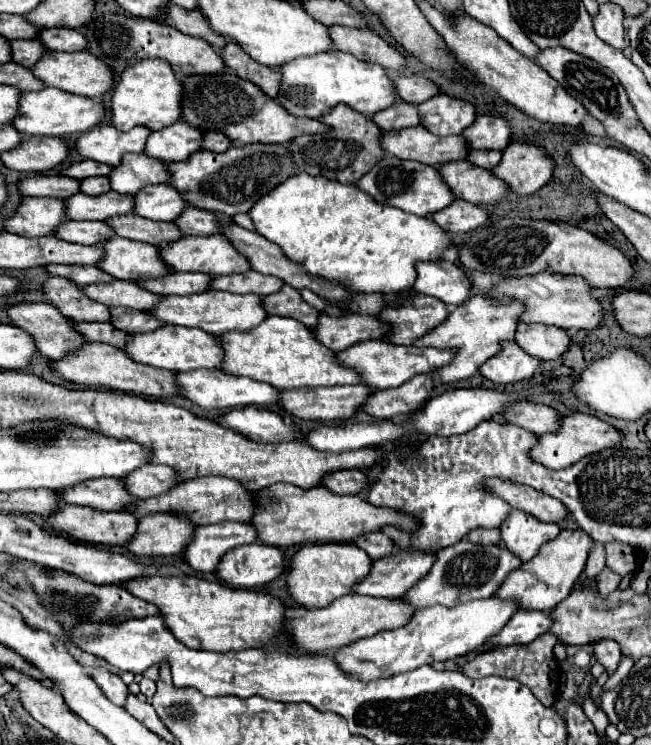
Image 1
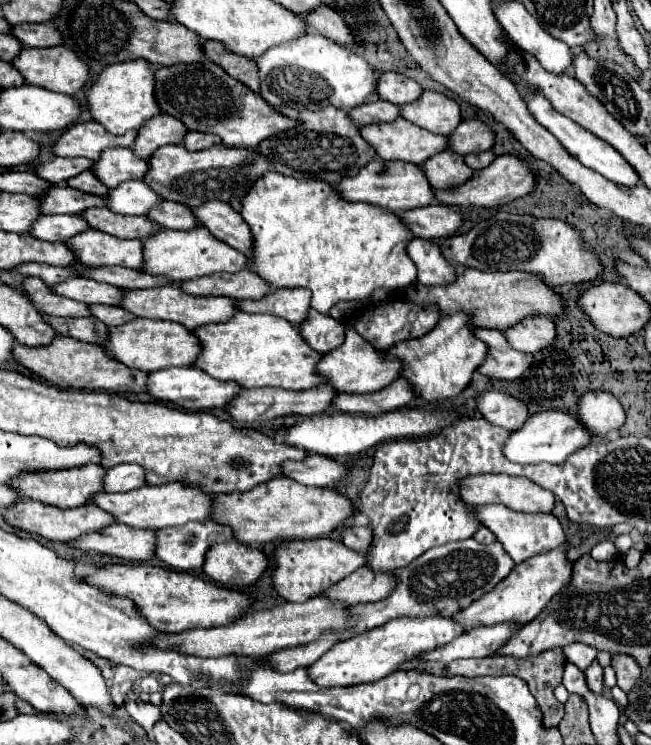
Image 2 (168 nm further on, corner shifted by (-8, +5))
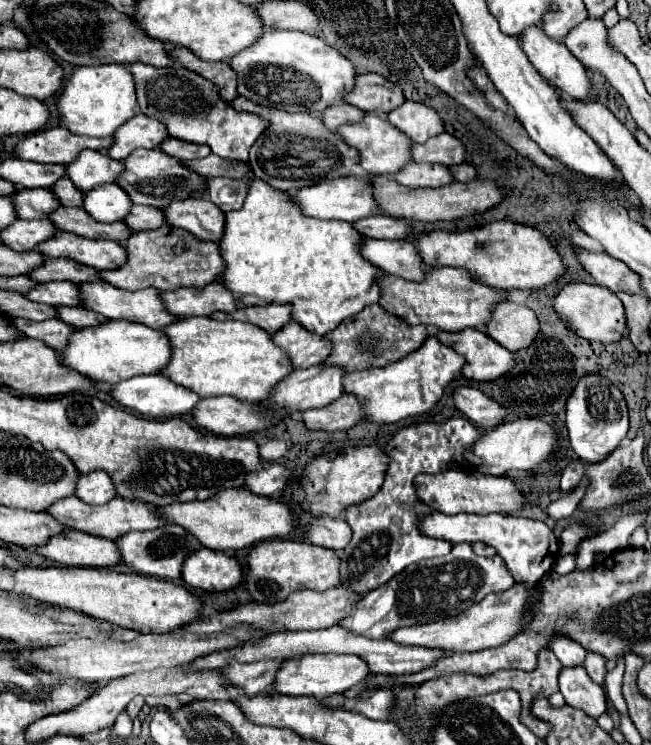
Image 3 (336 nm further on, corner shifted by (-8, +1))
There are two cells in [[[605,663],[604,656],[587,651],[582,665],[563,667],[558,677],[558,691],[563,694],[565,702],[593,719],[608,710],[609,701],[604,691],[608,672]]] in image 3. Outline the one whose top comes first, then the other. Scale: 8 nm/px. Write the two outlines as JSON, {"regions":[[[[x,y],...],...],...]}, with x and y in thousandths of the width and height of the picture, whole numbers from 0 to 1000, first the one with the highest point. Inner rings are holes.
{"regions":[[[[902,874],[894,894],[908,909],[908,913],[912,913],[916,918],[928,919],[928,911],[934,902],[929,890],[931,883],[928,881],[922,881],[916,875]]],[[[894,893],[865,895],[857,909],[859,929],[868,942],[899,956],[911,965],[920,964],[934,953],[935,941],[928,919],[908,913]]]]}

